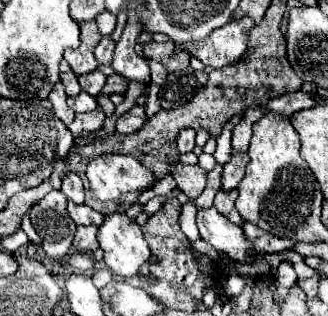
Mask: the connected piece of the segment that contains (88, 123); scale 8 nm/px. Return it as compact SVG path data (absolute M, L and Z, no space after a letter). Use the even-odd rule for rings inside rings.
M95 109L91 113L83 113L83 115L75 115L75 121L67 127L75 137L81 135L81 131L97 131L101 129L105 121L105 115L101 109Z

